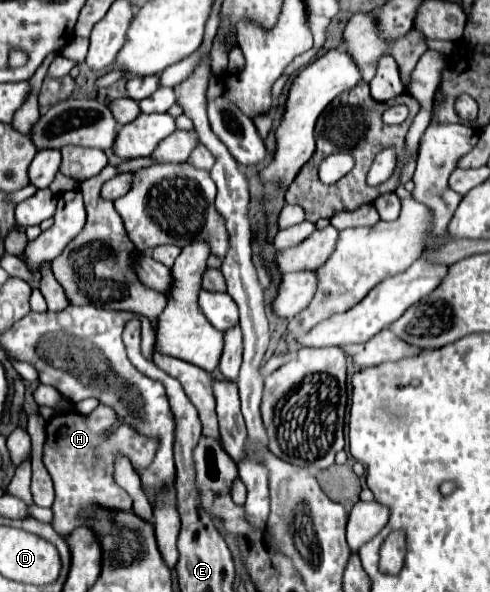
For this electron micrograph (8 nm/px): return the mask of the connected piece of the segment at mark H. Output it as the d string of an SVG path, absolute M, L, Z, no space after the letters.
M99 405L91 415L83 417L79 413L61 413L47 423L47 441L43 447L43 463L55 485L55 503L53 503L53 529L59 535L69 535L75 527L79 527L77 511L85 505L99 503L111 509L131 509L129 495L115 483L113 479L113 455L123 453L131 459L133 467L145 467L153 461L153 453L157 449L157 441L151 441L131 427L121 425L115 427L113 409Z

